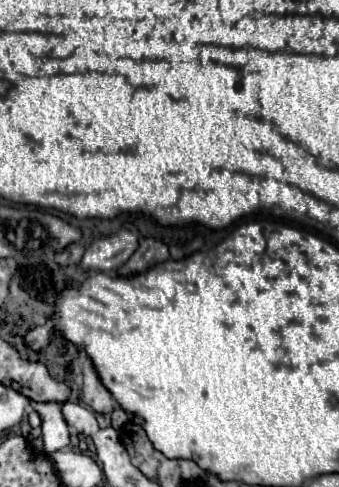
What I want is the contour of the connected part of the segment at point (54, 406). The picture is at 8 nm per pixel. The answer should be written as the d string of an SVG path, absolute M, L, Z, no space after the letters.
M32 402L32 408L42 418L42 442L46 452L56 452L70 444L70 428L62 416L60 402Z

